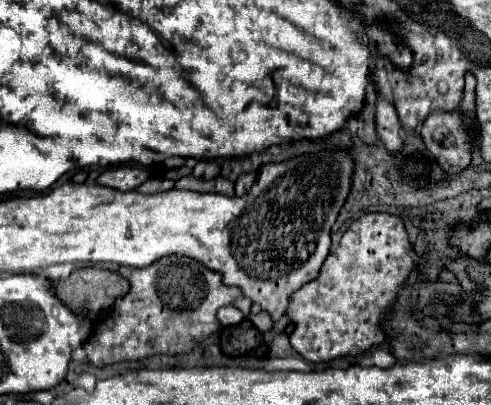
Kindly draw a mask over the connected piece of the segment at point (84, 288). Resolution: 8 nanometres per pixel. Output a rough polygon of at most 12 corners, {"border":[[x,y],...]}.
{"border":[[101,268],[57,280],[57,296],[73,310],[107,310],[129,282]]}

